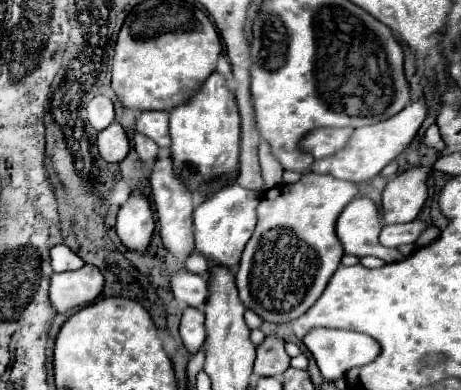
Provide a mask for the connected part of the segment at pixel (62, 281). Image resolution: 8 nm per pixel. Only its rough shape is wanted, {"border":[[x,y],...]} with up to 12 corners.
{"border":[[96,266],[52,274],[58,312],[92,304],[104,290]]}

